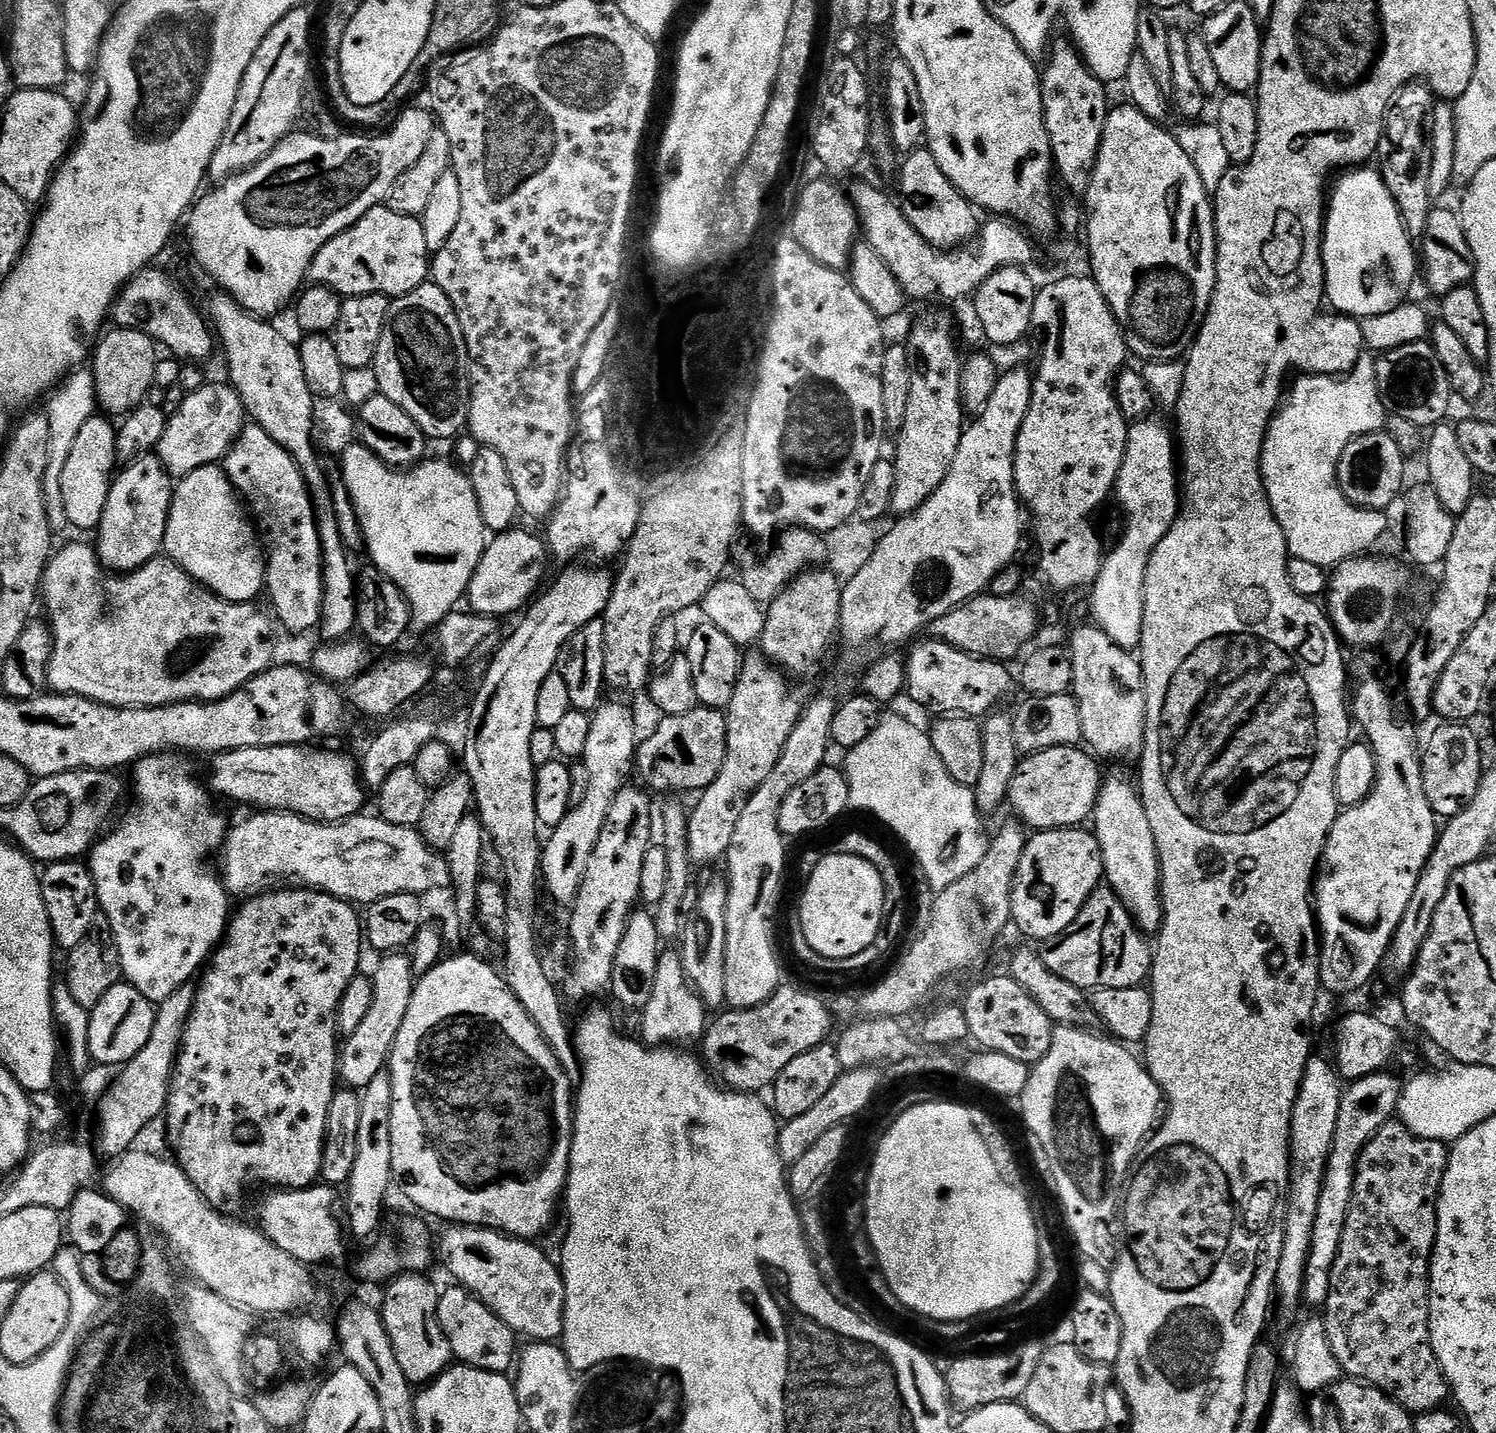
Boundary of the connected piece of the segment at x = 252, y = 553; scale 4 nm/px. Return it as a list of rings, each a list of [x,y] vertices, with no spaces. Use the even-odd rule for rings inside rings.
[[[219,463],[207,464],[194,470],[189,476],[184,476],[178,480],[172,493],[172,505],[168,511],[168,521],[166,522],[166,534],[164,535],[163,551],[166,553],[167,559],[173,560],[178,567],[188,573],[197,584],[205,587],[208,591],[213,592],[216,596],[220,596],[224,600],[229,600],[235,604],[250,604],[257,598],[256,595],[265,591],[264,582],[264,566],[266,557],[262,551],[261,541],[258,539],[257,529],[254,527],[253,521],[246,515],[245,505],[242,503],[241,497],[238,495],[232,483],[229,482],[228,476],[224,473],[223,467]]]

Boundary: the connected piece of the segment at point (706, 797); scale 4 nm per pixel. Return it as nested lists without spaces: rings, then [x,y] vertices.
[[[745,655],[743,657],[738,682],[734,686],[734,698],[729,702],[724,721],[726,722],[726,758],[722,762],[722,770],[718,770],[718,778],[710,782],[710,786],[699,793],[696,805],[691,805],[688,814],[688,850],[693,865],[712,864],[715,860],[723,861],[730,850],[730,842],[734,838],[734,826],[738,826],[738,818],[742,814],[744,804],[770,778],[774,766],[778,766],[778,758],[782,758],[782,750],[786,746],[786,738],[790,738],[790,730],[800,720],[802,700],[792,693],[788,685],[789,677],[781,669],[765,660],[763,655]]]

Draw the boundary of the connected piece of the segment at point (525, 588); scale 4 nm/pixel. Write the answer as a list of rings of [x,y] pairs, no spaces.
[[[520,526],[493,535],[487,541],[482,558],[474,570],[474,578],[470,578],[466,593],[467,607],[477,616],[493,618],[508,616],[516,611],[519,613],[537,595],[536,587],[545,583],[544,567],[547,564],[550,564],[550,556],[541,537],[539,540],[538,537],[523,532]]]

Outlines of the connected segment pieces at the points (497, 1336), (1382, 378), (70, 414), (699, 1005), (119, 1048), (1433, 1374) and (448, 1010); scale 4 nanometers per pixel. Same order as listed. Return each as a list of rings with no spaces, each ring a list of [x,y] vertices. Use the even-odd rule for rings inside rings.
[[[459,1286],[451,1287],[448,1289],[445,1287],[440,1293],[438,1322],[450,1342],[453,1357],[461,1365],[470,1368],[507,1373],[518,1360],[516,1333],[471,1292],[467,1292],[465,1288]]]
[[[1424,340],[1412,344],[1398,346],[1383,353],[1375,361],[1376,385],[1380,401],[1384,403],[1385,413],[1397,416],[1416,428],[1431,430],[1438,424],[1445,423],[1448,407],[1454,401],[1452,383],[1442,370],[1442,362],[1438,362],[1438,354],[1431,343]]]
[[[76,370],[71,373],[51,393],[46,415],[50,422],[50,454],[48,455],[48,469],[44,475],[44,501],[49,524],[56,526],[64,520],[64,503],[60,489],[60,475],[62,466],[70,454],[70,446],[74,446],[74,438],[78,438],[78,430],[86,426],[86,422],[97,411],[96,387],[92,381],[92,373],[88,370]]]
[[[668,950],[661,951],[658,958],[657,969],[654,970],[653,989],[650,990],[650,1000],[639,1013],[640,1016],[640,1033],[639,1039],[648,1046],[692,1046],[695,1042],[703,1041],[706,1031],[706,1025],[710,1020],[710,1012],[703,1000],[696,993],[696,989],[689,984],[686,978],[686,970],[680,961],[679,951]]]
[[[127,982],[116,983],[91,1009],[88,1034],[88,1052],[98,1065],[122,1066],[132,1060],[134,1054],[146,1046],[150,1030],[154,1030],[156,1008],[153,1001],[141,996],[138,989]]]
[[[1396,1118],[1389,1120],[1386,1126],[1382,1126],[1382,1130],[1378,1130],[1372,1135],[1370,1142],[1362,1150],[1356,1163],[1356,1177],[1350,1198],[1350,1210],[1346,1214],[1346,1226],[1342,1230],[1342,1242],[1338,1246],[1338,1254],[1334,1258],[1328,1297],[1322,1305],[1324,1333],[1330,1342],[1330,1350],[1334,1350],[1334,1358],[1338,1358],[1341,1373],[1345,1377],[1363,1380],[1364,1383],[1382,1390],[1389,1399],[1395,1400],[1410,1414],[1437,1411],[1443,1405],[1440,1403],[1444,1399],[1447,1401],[1450,1396],[1448,1379],[1444,1376],[1442,1366],[1438,1362],[1430,1342],[1430,1310],[1428,1309],[1428,1267],[1432,1265],[1432,1251],[1436,1245],[1436,1199],[1440,1196],[1442,1178],[1446,1174],[1449,1151],[1449,1145],[1445,1141],[1427,1140],[1421,1136],[1416,1136]]]
[[[452,956],[441,959],[439,963],[433,966],[428,973],[419,977],[416,981],[416,988],[412,992],[410,998],[410,1010],[406,1010],[406,1018],[402,1022],[402,1026],[398,1030],[398,1038],[394,1038],[394,1046],[392,1047],[392,1055],[388,1058],[386,1065],[387,1071],[392,1077],[392,1113],[390,1114],[390,1146],[392,1147],[392,1178],[395,1187],[400,1187],[400,1192],[413,1204],[416,1208],[421,1208],[425,1212],[423,1215],[437,1216],[440,1220],[448,1220],[449,1225],[459,1226],[461,1224],[469,1224],[475,1228],[493,1228],[495,1232],[505,1232],[508,1236],[516,1236],[519,1240],[535,1241],[536,1236],[540,1236],[552,1224],[552,1219],[556,1216],[556,1203],[561,1203],[562,1197],[566,1192],[568,1183],[568,1163],[570,1162],[570,1150],[572,1149],[572,1118],[574,1115],[574,1088],[570,1083],[570,1077],[567,1072],[562,1070],[562,1066],[558,1062],[558,1058],[552,1053],[552,1048],[542,1038],[542,1034],[538,1030],[538,1026],[534,1026],[534,1022],[530,1018],[530,1014],[526,1014],[526,1010],[518,1002],[518,998],[514,998],[514,994],[508,988],[508,984],[504,981],[503,975],[499,971],[496,972],[484,960],[479,960],[476,956]]]

